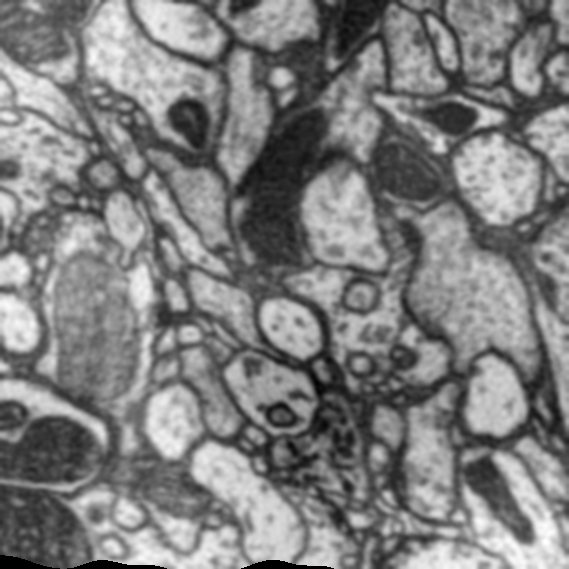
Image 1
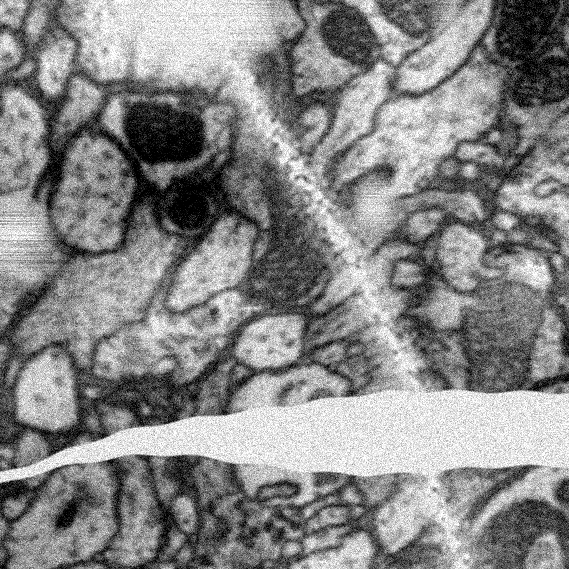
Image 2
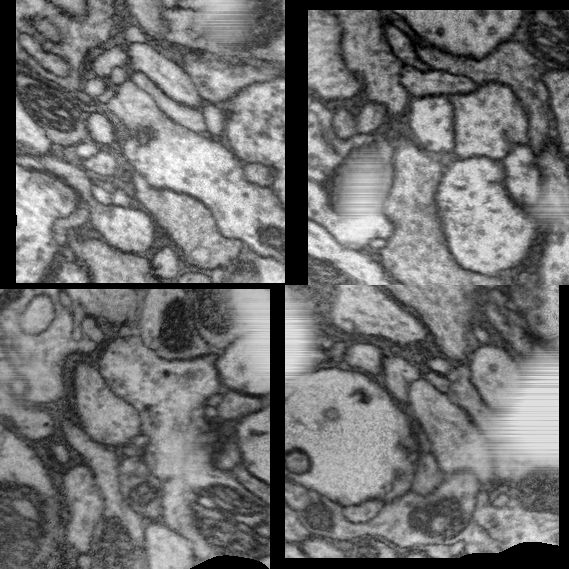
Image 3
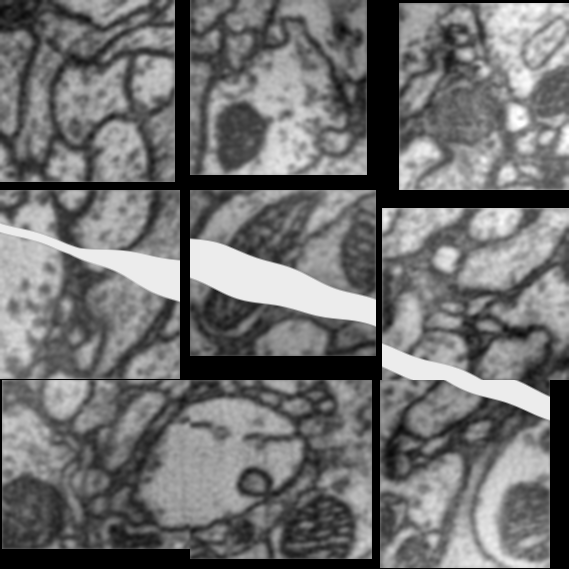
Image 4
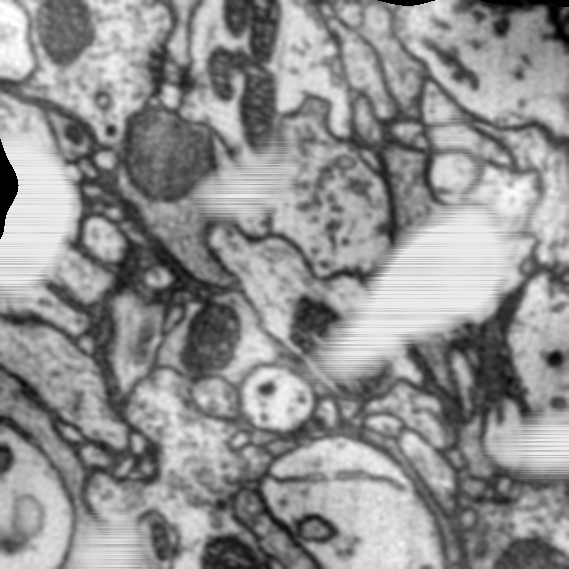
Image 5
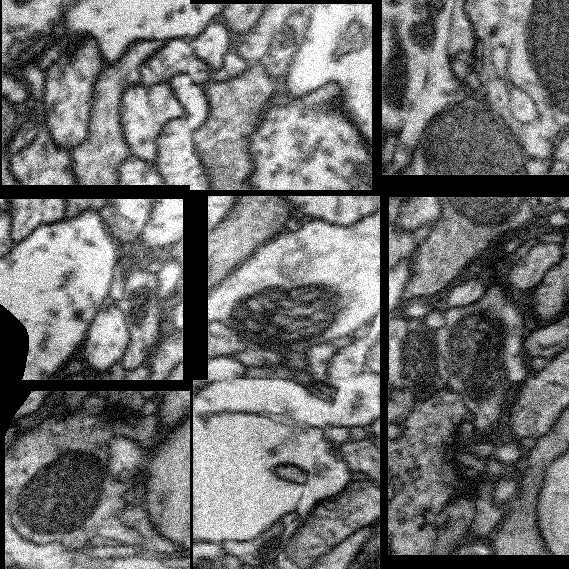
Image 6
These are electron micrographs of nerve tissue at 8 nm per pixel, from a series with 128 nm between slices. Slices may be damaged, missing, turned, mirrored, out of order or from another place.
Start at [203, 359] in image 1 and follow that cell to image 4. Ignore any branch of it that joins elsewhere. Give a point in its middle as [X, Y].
[501, 368]

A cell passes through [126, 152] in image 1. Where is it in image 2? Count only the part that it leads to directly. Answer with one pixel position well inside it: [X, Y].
[422, 224]

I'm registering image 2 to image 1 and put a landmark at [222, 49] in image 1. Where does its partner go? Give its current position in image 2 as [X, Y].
[370, 102]

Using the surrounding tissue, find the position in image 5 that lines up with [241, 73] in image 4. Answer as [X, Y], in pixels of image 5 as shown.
[361, 164]

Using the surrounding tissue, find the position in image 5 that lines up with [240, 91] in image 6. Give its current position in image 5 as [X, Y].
[402, 155]

